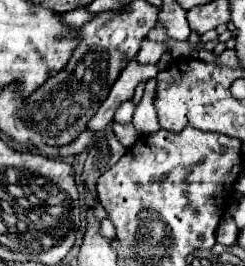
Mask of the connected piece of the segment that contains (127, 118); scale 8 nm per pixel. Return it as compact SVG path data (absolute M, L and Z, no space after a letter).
M125 102L119 106L119 110L115 112L115 124L131 124L131 118L133 118L133 102Z

